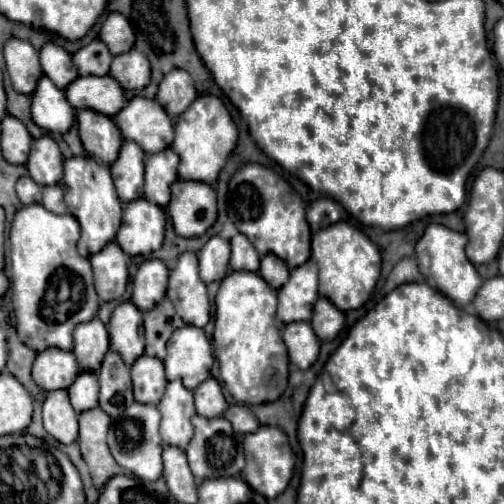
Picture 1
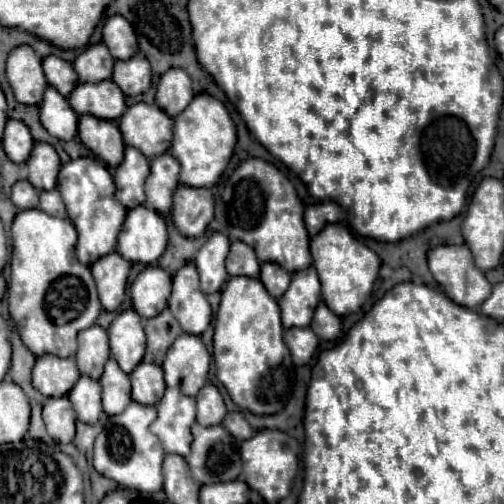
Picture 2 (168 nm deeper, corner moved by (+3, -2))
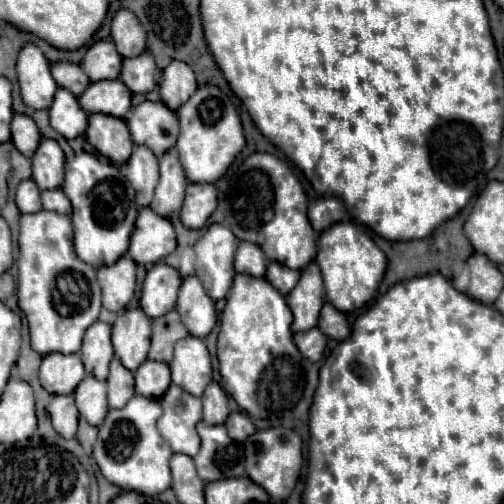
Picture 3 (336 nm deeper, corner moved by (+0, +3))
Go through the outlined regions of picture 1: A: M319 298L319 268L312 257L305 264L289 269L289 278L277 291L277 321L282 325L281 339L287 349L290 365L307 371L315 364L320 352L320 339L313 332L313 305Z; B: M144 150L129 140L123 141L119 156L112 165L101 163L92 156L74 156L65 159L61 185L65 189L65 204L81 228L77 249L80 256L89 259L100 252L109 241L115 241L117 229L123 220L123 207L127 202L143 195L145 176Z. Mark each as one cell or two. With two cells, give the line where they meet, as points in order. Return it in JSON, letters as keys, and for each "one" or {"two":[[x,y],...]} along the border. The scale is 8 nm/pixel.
{"A":{"two":[[310,322],[301,320],[288,322],[282,326]]},"B":{"two":[[110,165],[108,170],[112,183],[119,200],[124,205]]}}

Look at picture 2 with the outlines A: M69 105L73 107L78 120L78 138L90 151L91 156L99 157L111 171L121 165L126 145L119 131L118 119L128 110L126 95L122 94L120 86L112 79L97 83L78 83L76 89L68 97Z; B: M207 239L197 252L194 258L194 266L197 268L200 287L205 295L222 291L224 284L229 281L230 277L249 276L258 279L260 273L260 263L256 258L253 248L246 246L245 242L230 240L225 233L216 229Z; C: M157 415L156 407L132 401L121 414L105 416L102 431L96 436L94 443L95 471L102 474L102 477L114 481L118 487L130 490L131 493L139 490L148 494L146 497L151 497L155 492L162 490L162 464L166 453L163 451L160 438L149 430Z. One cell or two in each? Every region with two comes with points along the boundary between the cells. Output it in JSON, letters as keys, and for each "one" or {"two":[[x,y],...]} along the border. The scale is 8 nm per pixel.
{"A":{"two":[[79,117],[89,114],[116,122]]},"B":{"two":[[231,240],[225,258],[225,268],[230,276]]},"C":"one"}

